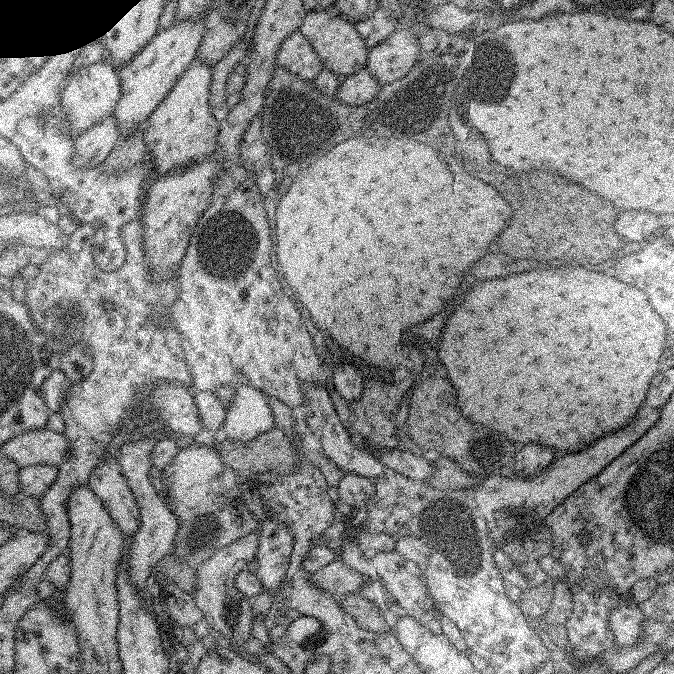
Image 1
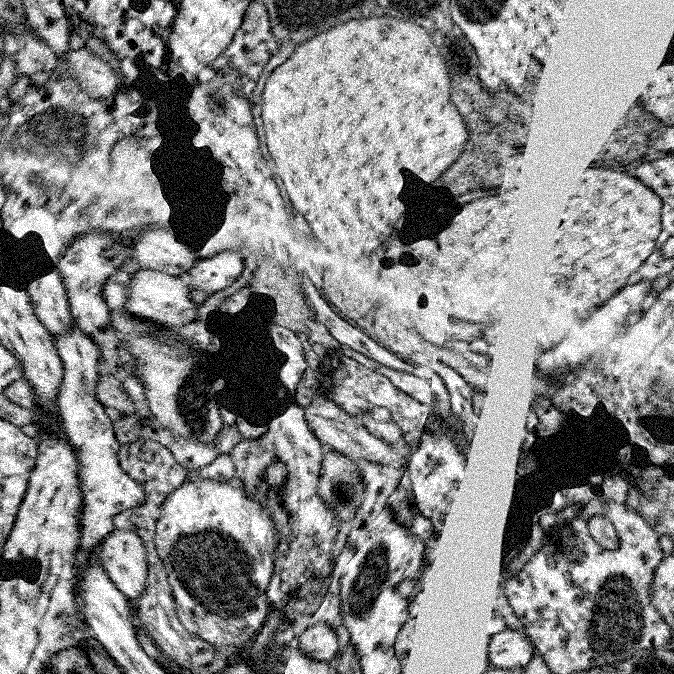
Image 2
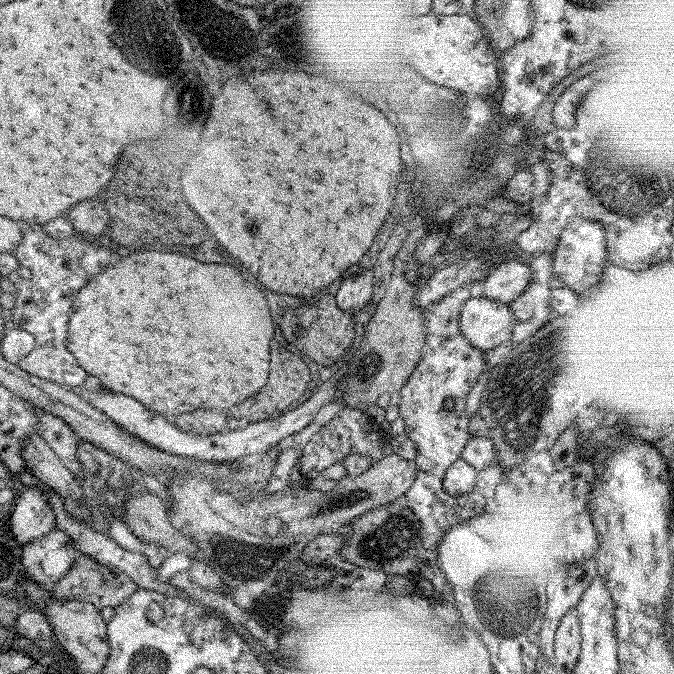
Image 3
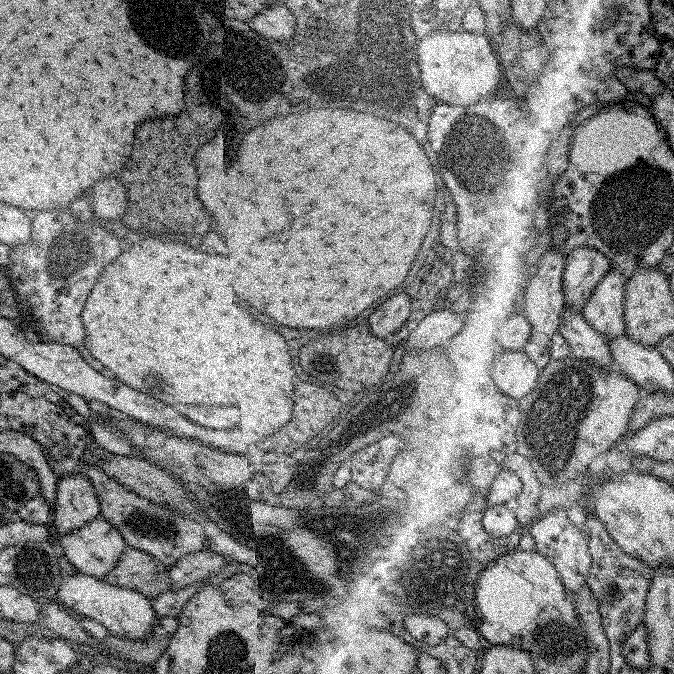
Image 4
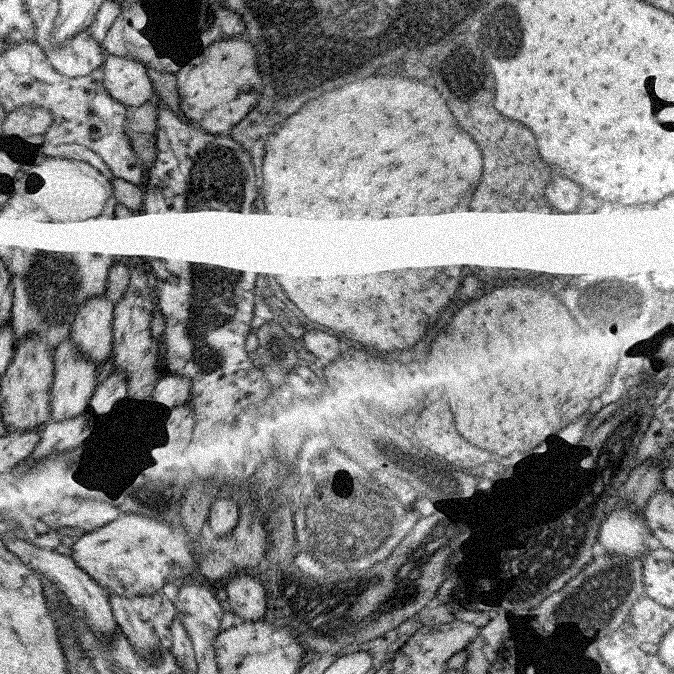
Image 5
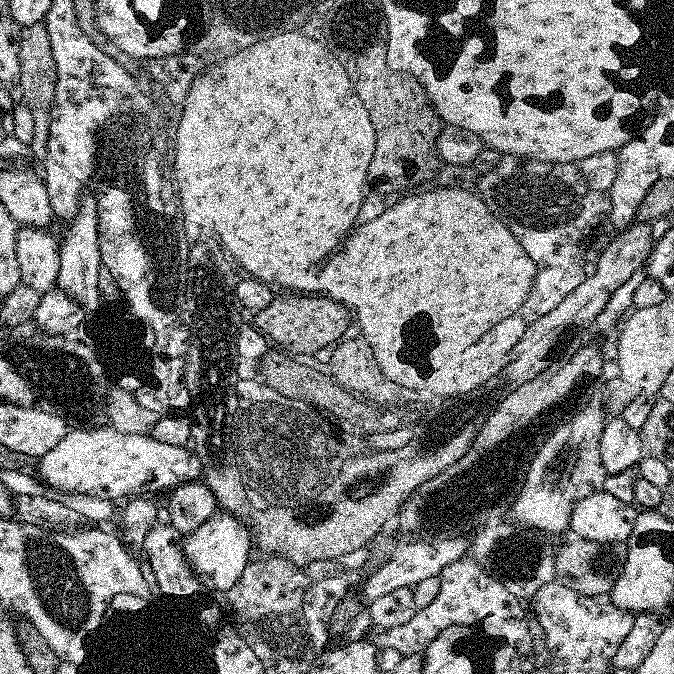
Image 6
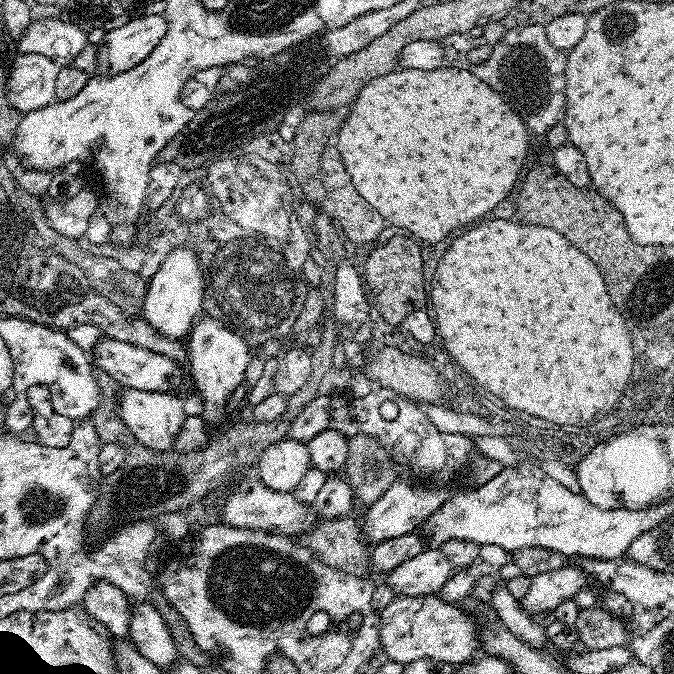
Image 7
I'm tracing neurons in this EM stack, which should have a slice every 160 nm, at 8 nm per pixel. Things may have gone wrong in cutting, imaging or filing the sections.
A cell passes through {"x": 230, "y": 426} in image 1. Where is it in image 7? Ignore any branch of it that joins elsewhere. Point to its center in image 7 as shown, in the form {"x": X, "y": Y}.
{"x": 285, "y": 463}

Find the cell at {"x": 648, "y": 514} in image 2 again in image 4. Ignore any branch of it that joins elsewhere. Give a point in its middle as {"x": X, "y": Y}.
{"x": 136, "y": 572}

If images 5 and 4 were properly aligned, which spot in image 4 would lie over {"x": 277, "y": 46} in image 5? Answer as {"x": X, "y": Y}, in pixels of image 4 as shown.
{"x": 385, "y": 44}

